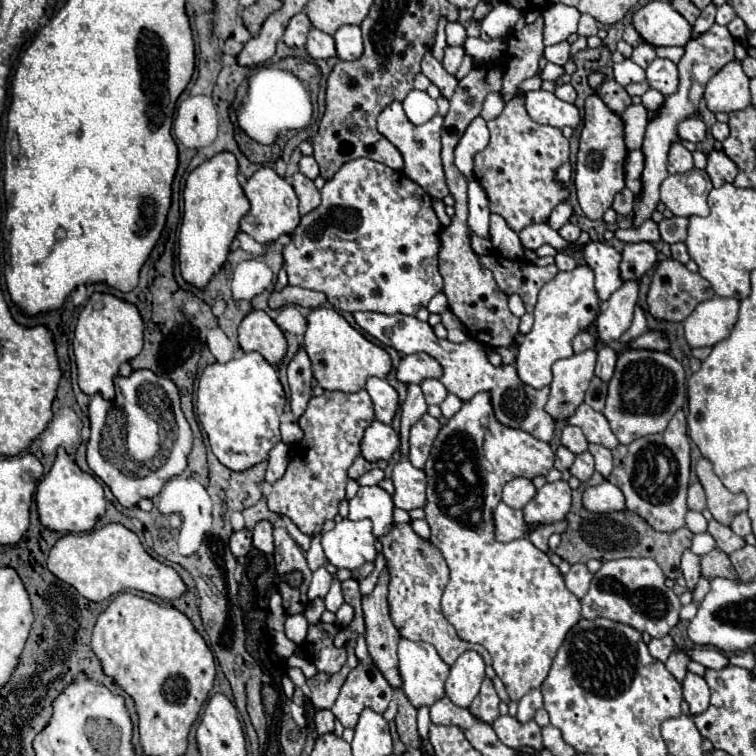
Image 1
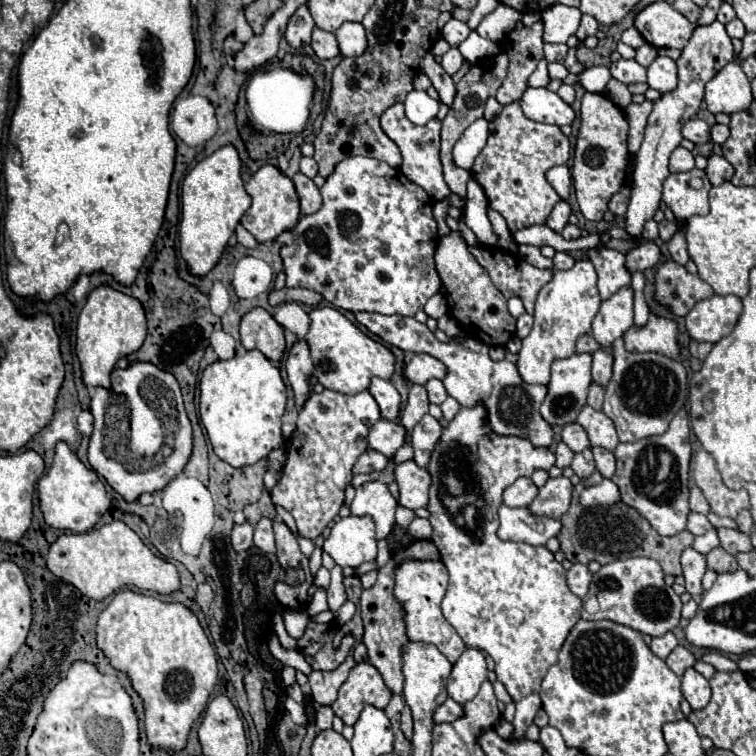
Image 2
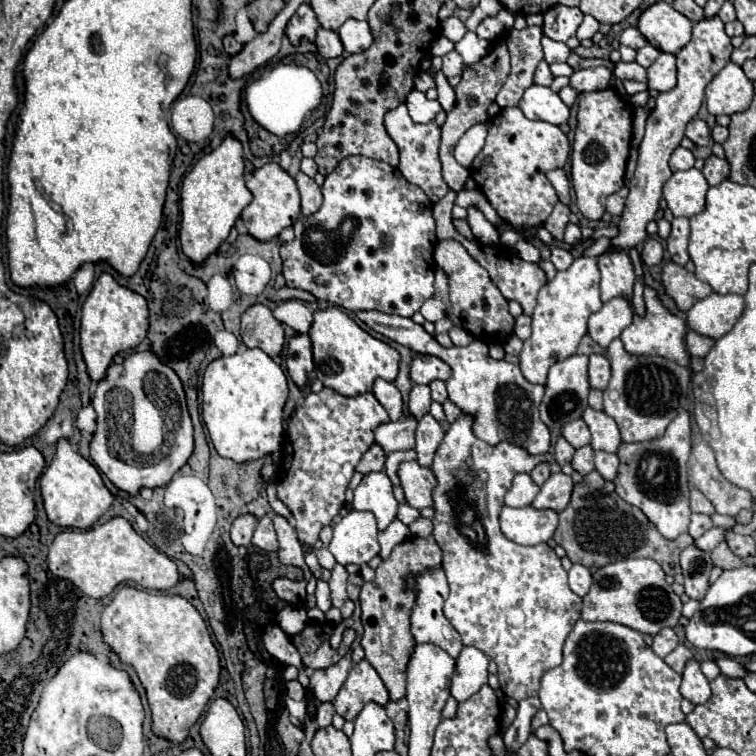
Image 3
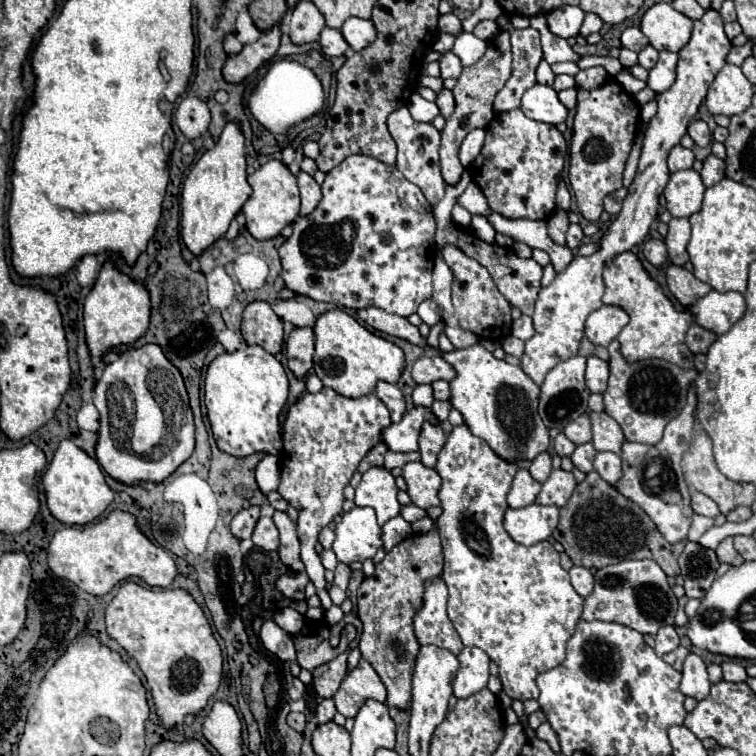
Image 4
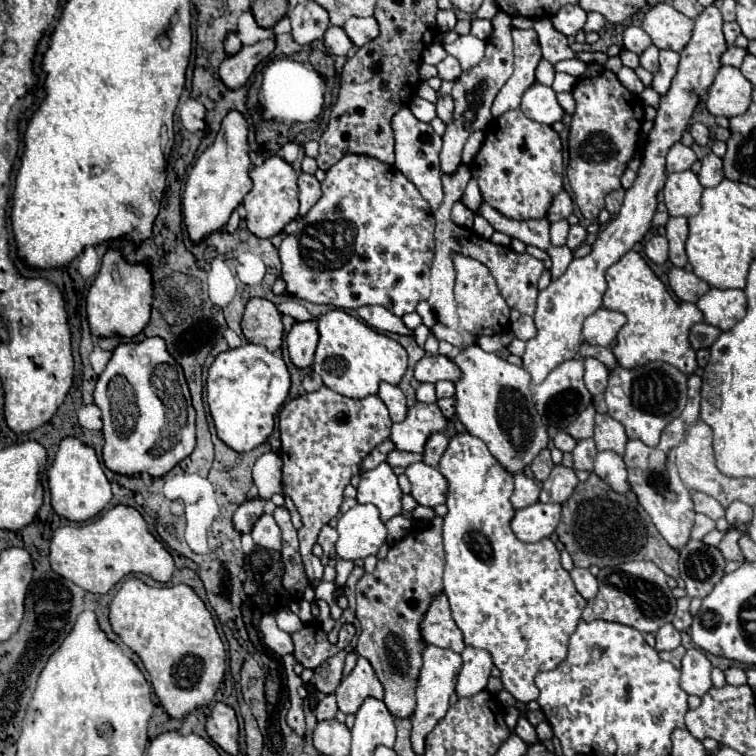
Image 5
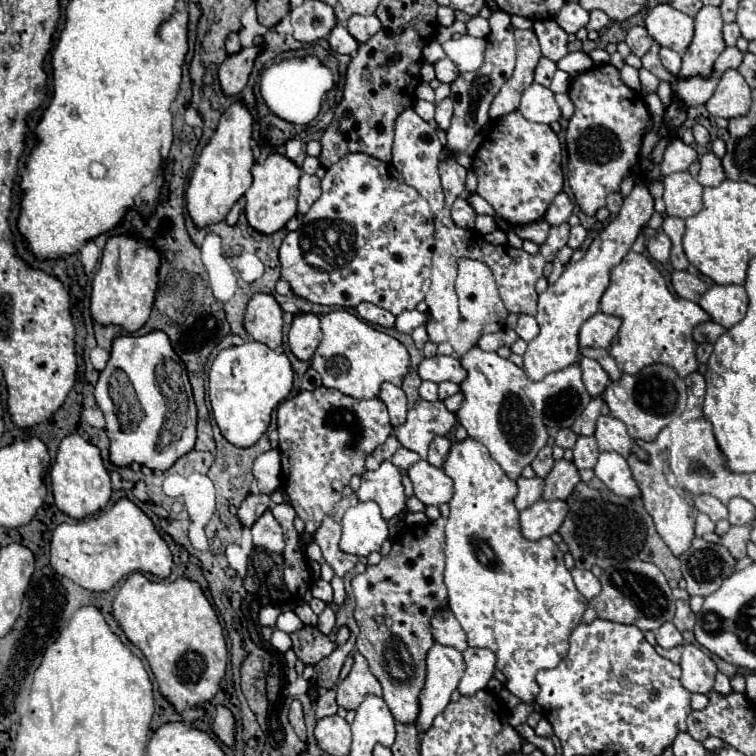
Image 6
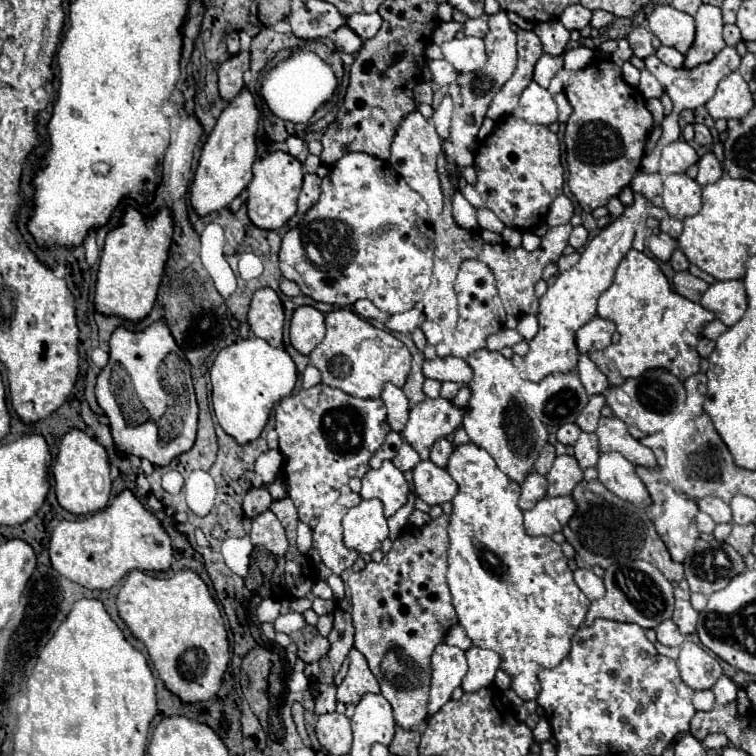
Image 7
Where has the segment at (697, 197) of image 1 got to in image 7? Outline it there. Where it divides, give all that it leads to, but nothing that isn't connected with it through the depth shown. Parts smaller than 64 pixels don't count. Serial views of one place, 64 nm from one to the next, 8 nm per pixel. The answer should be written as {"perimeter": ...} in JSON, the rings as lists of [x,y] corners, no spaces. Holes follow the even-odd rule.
{"perimeter":[[[670,174],[664,180],[664,208],[672,218],[684,220],[702,208],[702,186],[686,174]]]}

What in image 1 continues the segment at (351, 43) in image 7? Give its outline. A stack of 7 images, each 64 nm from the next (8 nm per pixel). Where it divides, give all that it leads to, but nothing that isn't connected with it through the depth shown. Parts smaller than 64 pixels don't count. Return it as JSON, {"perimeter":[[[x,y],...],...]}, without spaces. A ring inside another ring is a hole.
{"perimeter":[[[312,28],[308,34],[308,42],[306,42],[306,50],[312,58],[332,58],[336,56],[336,46],[334,46],[334,38],[318,28]]]}

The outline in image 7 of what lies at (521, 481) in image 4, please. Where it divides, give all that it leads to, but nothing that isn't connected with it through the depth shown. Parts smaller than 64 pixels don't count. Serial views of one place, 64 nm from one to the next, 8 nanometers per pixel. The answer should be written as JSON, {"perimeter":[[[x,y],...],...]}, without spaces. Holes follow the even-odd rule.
{"perimeter":[[[532,470],[520,484],[520,510],[530,510],[540,498],[546,496],[546,478]]]}

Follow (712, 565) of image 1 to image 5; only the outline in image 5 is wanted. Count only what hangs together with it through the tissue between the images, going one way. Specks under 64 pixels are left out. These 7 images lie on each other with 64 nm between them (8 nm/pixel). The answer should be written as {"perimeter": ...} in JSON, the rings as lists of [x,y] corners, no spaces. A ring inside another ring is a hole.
{"perimeter":[[[730,528],[730,530],[724,534],[724,538],[722,538],[722,542],[718,544],[718,548],[722,550],[722,554],[724,554],[726,560],[744,562],[742,550],[740,550],[740,546],[738,546],[738,540],[740,540],[744,534],[746,534],[746,532],[744,532],[744,530],[738,530],[738,528]]]}

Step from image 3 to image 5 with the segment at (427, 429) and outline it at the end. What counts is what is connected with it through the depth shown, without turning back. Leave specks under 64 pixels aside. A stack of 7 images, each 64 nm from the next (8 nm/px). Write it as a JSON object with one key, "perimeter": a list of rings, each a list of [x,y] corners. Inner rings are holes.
{"perimeter":[[[442,432],[432,434],[432,436],[428,438],[428,442],[426,442],[426,450],[424,450],[424,462],[426,462],[428,466],[438,466],[440,456],[444,454],[446,446],[448,446],[448,438],[446,438]]]}

